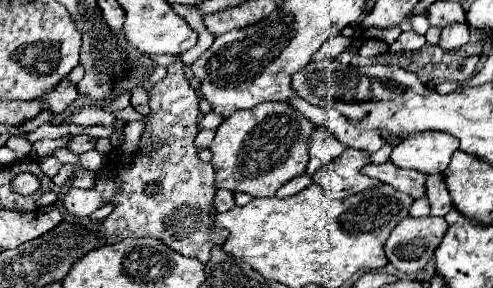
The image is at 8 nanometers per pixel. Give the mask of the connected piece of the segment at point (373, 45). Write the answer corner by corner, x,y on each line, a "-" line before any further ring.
369,39
369,41
365,41
365,43
361,45
359,55
361,55
361,57
375,57
375,55
383,53
387,47
389,47
389,45
385,45
385,43
379,41
379,39

